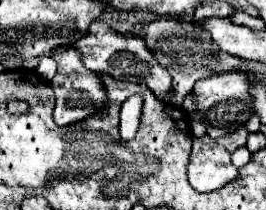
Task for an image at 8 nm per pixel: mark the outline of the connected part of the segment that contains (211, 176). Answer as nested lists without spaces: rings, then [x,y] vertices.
[[[244,126],[236,127],[222,138],[194,138],[188,164],[188,180],[198,192],[214,192],[236,180],[238,168],[230,162],[230,154],[244,146],[248,137]]]

